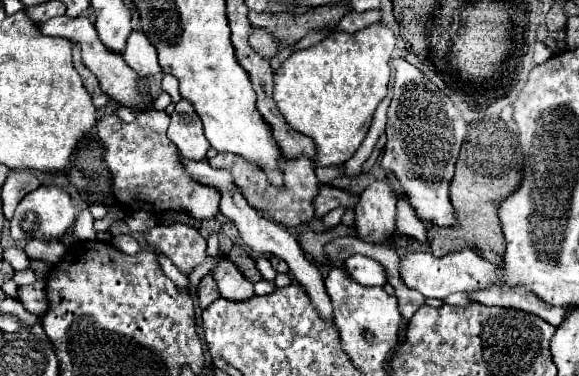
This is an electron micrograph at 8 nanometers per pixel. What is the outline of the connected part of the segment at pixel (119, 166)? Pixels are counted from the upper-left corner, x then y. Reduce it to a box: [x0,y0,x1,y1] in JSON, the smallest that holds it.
[97,111,217,219]

